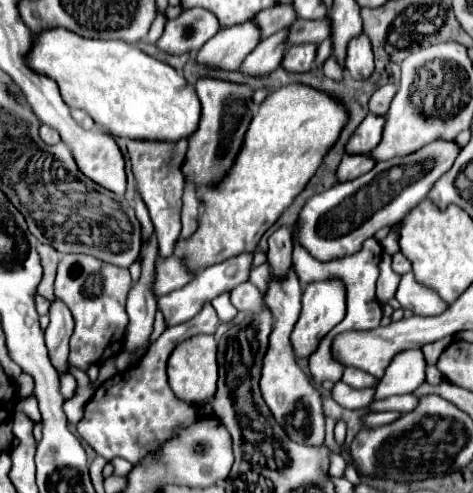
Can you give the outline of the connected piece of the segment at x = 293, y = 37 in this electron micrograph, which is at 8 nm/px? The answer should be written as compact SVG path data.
M296 20L292 26L290 26L290 32L288 32L288 46L294 46L294 44L302 44L302 42L322 42L330 36L330 26L328 26L328 20L324 22L308 22L308 20Z

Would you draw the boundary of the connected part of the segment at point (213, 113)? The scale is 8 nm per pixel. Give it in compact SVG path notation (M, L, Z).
M198 80L196 92L202 104L202 114L200 114L200 124L196 132L190 136L190 146L186 154L186 162L182 166L182 172L198 186L208 186L216 184L232 166L232 158L236 158L240 150L242 136L256 112L256 104L252 102L252 90L250 86L240 86L240 84L230 84L222 80Z

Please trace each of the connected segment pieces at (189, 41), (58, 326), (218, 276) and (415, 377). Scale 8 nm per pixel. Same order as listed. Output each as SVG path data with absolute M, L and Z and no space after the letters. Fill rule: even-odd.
M204 8L182 10L174 20L166 20L162 36L156 40L156 48L166 54L194 54L218 32L218 20Z
M54 298L50 302L48 316L50 316L50 324L46 328L46 346L58 374L64 374L66 358L68 358L68 338L74 330L74 320L68 306L60 298Z
M252 252L250 254L240 254L240 256L234 256L234 258L228 258L220 264L214 264L210 268L204 268L200 270L186 286L174 290L172 294L166 294L164 298L158 298L158 308L162 308L162 314L164 314L164 320L166 320L166 326L176 326L188 318L192 318L196 312L200 312L200 306L212 298L216 298L218 294L226 292L226 290L232 290L236 288L240 282L246 282L248 280L248 272L250 272L250 264L252 264Z
M404 350L396 354L386 368L384 378L376 386L374 399L381 400L392 394L410 394L425 382L426 361L422 350Z

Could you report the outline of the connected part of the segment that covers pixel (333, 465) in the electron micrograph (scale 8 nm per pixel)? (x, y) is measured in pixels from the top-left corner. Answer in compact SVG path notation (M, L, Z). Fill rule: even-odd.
M332 452L330 454L330 474L332 476L342 476L344 468L346 468L346 460L338 452Z

